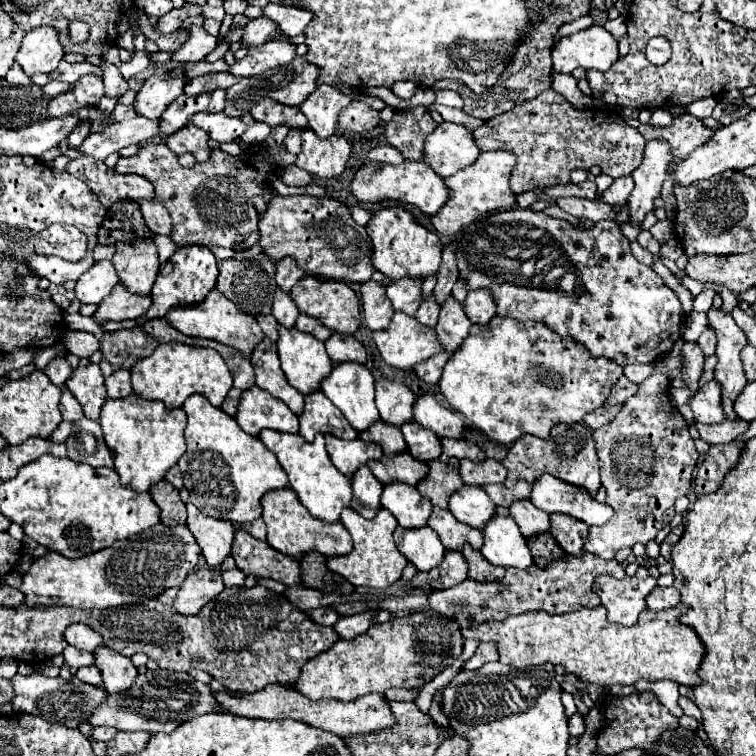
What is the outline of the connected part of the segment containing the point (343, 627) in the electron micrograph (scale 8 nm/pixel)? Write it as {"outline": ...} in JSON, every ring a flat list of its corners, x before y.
{"outline":[[365,610,365,612,355,614,355,616,341,616,333,628,337,630,337,634,341,638,351,640,359,634,365,634,371,628,375,614,377,614,377,610]]}

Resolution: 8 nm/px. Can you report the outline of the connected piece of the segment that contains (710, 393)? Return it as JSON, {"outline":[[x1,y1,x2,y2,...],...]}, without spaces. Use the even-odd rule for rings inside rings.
{"outline":[[709,380,699,388,699,392,691,398,691,410,697,422,715,424,725,420,723,404,721,404,721,384,717,380]]}

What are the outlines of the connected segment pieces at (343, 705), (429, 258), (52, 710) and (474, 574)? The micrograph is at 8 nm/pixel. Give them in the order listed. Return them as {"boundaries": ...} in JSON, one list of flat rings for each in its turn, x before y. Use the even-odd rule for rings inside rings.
{"boundaries":[[[269,684,265,686,261,692,255,694,241,694,239,698,233,698,225,692,217,692,215,694,223,706,225,712,237,714,237,716,245,716,245,718,265,718,265,720,283,720,283,718,293,718,293,720,301,720,309,726,333,732,341,738,347,736,355,736,355,734,373,734,373,732,381,732,387,728,393,728,397,724,389,702,383,694,367,694,361,696,353,702,341,702,341,700,309,700,307,696,299,694,297,690,289,688,289,686,281,686,281,684]],[[387,206,377,210,369,224,367,234,373,242,373,266,387,274,391,280,397,280,401,276,429,276,435,274,441,264,441,250,443,244,439,240,439,234,421,226,413,212,405,210,403,206]],[[33,672,29,676,17,674,11,678,11,682,13,682,13,690,15,690,15,696,11,700,15,712,35,714,45,720,51,720,53,724,63,724,67,728,79,728,79,724,89,722,93,710,107,700,107,694,103,688,85,684,85,682,77,680,75,674,71,676,71,680,63,680,61,676,49,678,49,676]],[[465,544,463,546,463,556,469,564,469,580,475,580,475,582,491,582,491,580,499,580,503,578,505,574,505,568,499,568,499,566,493,566,489,564,479,550,475,550,471,544]]]}

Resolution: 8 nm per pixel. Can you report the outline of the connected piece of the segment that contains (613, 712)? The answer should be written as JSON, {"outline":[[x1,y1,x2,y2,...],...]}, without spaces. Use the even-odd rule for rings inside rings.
{"outline":[[633,692,629,696,609,696,605,700,605,726,597,734,597,752,617,754,629,748,649,750,663,730,677,728,677,718,659,702,653,692]]}

